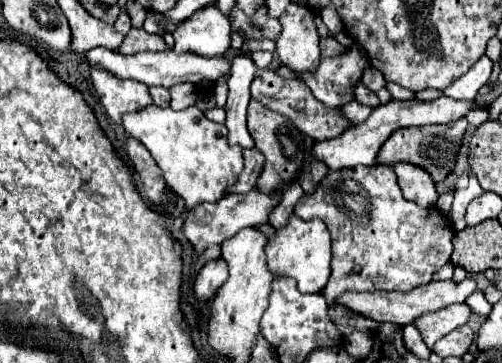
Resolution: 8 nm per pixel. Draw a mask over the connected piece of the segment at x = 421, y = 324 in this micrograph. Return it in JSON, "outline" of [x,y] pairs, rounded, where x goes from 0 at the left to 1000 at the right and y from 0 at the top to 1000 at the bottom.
{"outline":[[[928,835],[916,840],[892,840],[869,862],[849,862],[845,873],[833,873],[825,895],[837,906],[841,934],[853,956],[861,956],[869,939],[876,939],[896,912],[920,901],[936,879],[940,857]]]}

